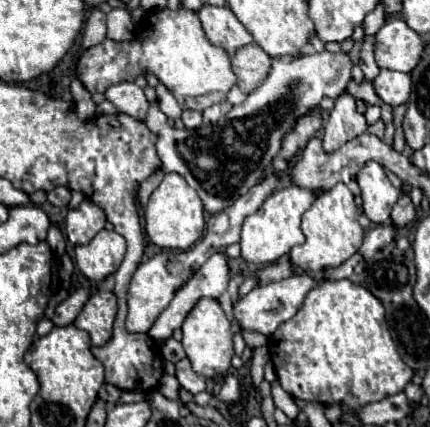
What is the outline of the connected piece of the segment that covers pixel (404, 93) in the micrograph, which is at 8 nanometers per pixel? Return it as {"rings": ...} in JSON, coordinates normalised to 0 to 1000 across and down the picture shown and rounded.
{"rings":[[[888,162],[865,190],[874,222],[902,246],[935,246],[953,227],[953,176],[930,166]]]}

